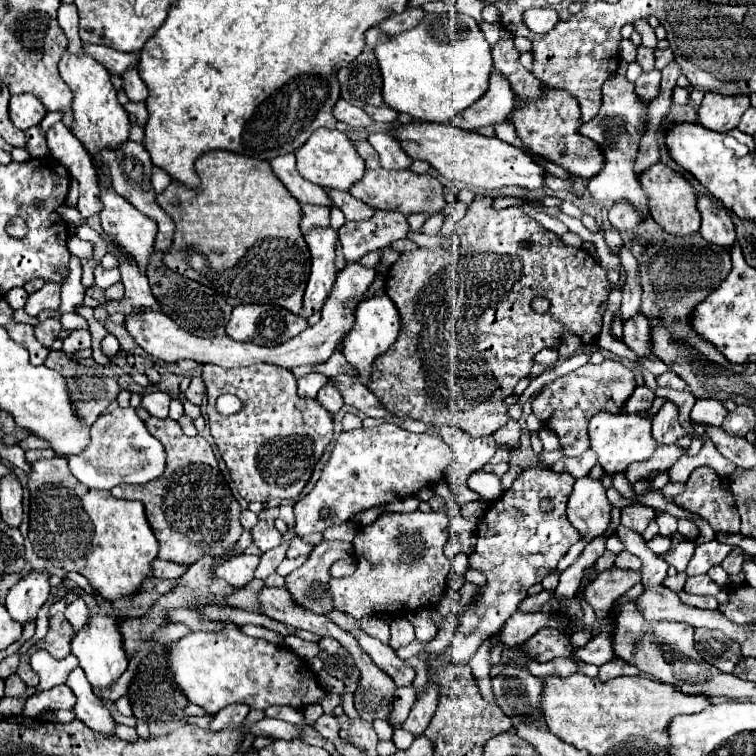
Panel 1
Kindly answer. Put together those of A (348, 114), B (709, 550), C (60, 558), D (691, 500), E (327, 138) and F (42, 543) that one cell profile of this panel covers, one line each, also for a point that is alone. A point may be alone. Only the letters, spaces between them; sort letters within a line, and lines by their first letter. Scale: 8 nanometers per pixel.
A
B
C F
D
E

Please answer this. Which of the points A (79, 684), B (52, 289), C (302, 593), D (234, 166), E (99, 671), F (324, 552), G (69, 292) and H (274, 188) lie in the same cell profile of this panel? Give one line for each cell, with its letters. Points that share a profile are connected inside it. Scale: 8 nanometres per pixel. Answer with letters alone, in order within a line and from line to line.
A
B
C F
D H
E
G

